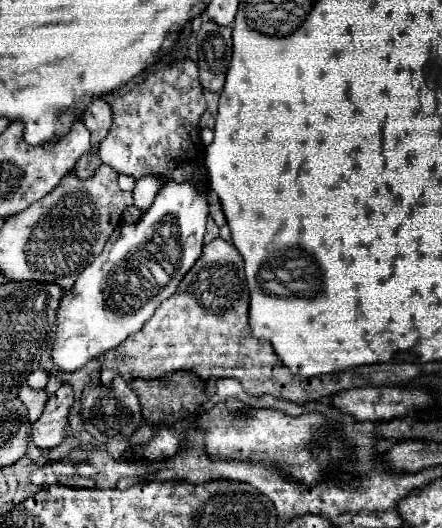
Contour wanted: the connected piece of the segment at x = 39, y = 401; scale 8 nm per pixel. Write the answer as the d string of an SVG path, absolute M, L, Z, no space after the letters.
M21 386L18 398L21 398L21 402L27 406L29 422L33 424L37 420L37 416L43 414L43 408L45 408L45 402L49 396L45 390L33 390L27 386Z

